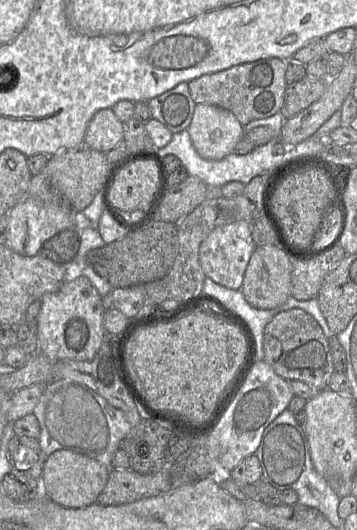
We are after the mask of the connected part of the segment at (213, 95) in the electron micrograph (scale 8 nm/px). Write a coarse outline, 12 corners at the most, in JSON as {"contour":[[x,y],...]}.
{"contour":[[265,58],[188,82],[196,104],[245,126],[281,111],[286,62]]}

